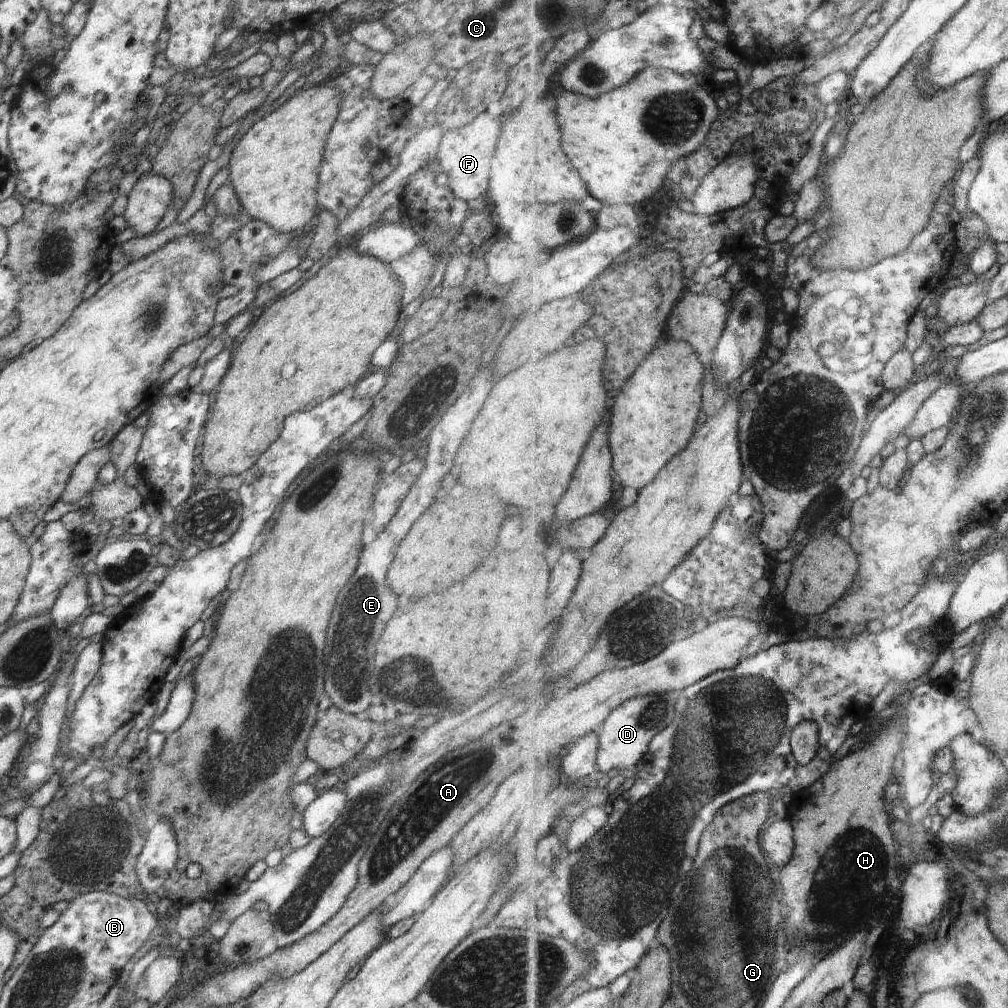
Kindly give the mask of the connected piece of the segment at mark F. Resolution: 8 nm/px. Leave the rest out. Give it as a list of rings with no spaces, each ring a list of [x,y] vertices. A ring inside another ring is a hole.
[[[488,112],[476,116],[466,126],[443,134],[436,159],[439,161],[440,171],[448,176],[448,186],[456,198],[469,202],[487,194],[486,190],[490,184],[489,175],[492,171],[490,160],[492,160],[498,136],[500,136],[500,122],[492,118]]]

